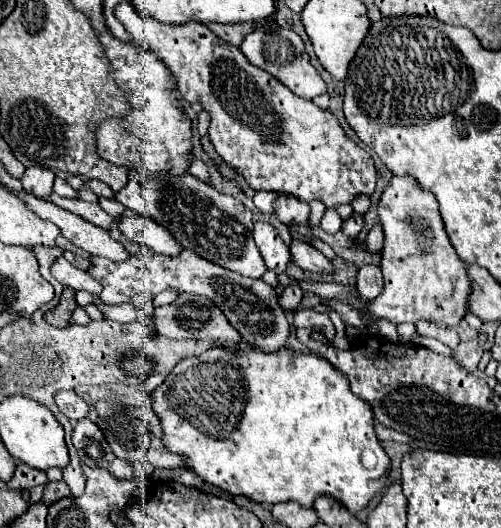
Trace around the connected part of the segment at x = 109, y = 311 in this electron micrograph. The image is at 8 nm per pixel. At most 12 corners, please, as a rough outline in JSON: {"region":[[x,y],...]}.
{"region":[[102,300],[94,304],[104,318],[136,322],[138,312],[132,304],[108,306]]}

